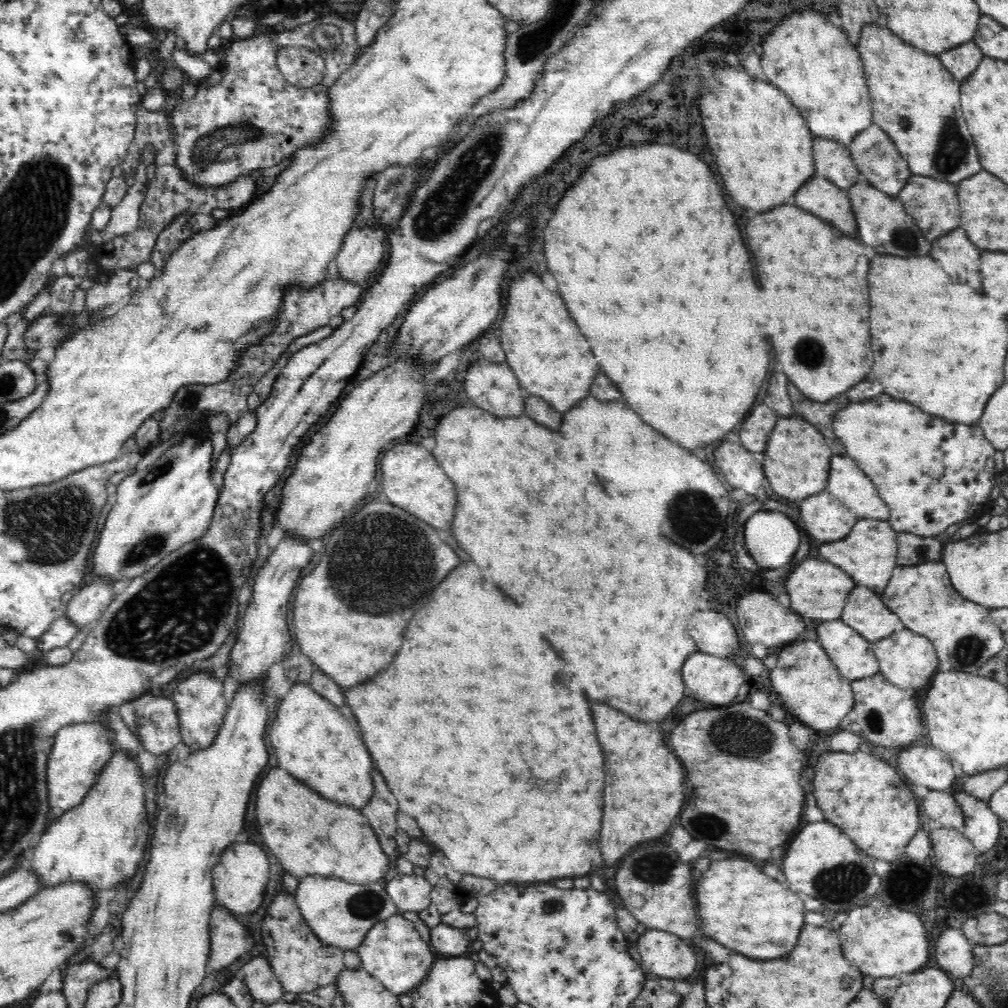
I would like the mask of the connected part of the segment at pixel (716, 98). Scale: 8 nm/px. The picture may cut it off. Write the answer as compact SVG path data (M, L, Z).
M716 64L712 74L720 84L712 90L722 92L702 92L698 110L708 144L716 154L724 188L738 206L752 206L752 210L772 206L772 202L788 202L788 194L796 190L796 182L804 182L804 178L815 174L813 135L804 117L777 86L752 78L736 66Z

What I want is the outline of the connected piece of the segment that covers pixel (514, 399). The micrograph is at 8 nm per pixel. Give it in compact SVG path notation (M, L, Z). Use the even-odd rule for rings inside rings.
M504 362L470 364L464 374L464 400L472 400L484 410L496 410L496 414L522 414L526 393L519 385L517 376Z

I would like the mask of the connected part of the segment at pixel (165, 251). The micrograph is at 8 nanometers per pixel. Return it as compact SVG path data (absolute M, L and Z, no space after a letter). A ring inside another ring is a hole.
M182 213L178 215L169 225L166 225L156 239L154 250L150 257L150 264L154 266L164 266L166 259L172 255L174 250L194 233L201 231L202 228L210 228L214 224L212 215L196 213L188 215Z

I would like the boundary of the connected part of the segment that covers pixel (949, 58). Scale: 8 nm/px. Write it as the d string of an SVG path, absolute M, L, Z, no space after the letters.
M972 40L944 50L938 57L954 78L962 82L976 68L983 56L978 44Z

